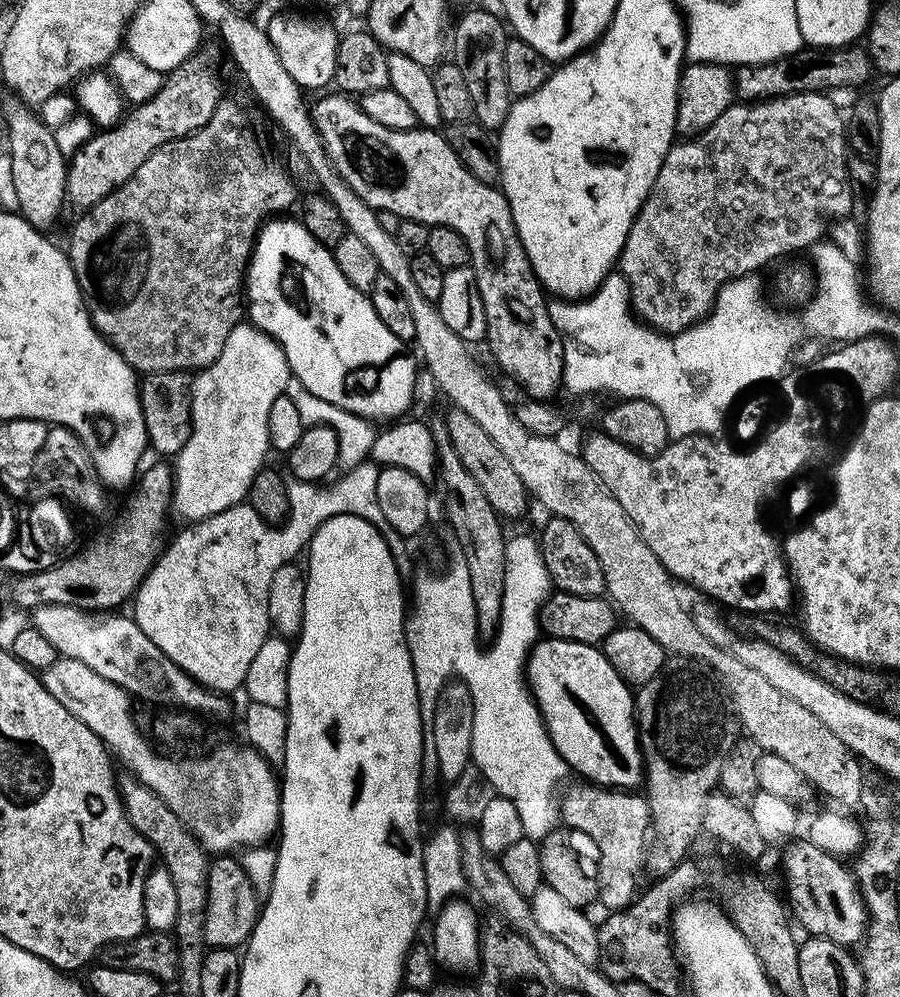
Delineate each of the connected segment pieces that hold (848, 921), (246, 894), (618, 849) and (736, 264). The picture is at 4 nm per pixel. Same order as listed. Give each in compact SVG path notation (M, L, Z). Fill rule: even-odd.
M806 838L793 839L785 848L788 848L784 852L786 904L795 923L800 923L809 937L826 938L845 946L859 945L868 930L868 907L864 904L853 869L849 865L847 868L841 857L818 850L818 846Z
M220 854L208 870L208 908L205 910L204 943L208 948L234 948L251 936L262 907L246 870L242 870L239 859L232 854Z
M591 782L576 783L580 784L567 785L568 793L565 796L563 793L560 800L561 821L594 838L594 846L598 846L599 903L604 903L608 910L626 908L641 891L640 875L643 877L646 872L646 845L652 822L650 806L643 795L632 790L601 788Z
M799 92L789 96L776 96L772 100L755 102L733 102L709 128L702 130L697 136L689 136L673 143L662 162L662 170L658 170L658 178L654 178L654 186L650 194L642 202L634 222L630 226L630 234L626 234L626 242L620 251L618 270L628 280L628 289L632 299L633 313L648 327L657 332L675 334L697 324L712 311L717 294L731 280L759 273L759 268L788 256L791 252L800 252L803 248L811 249L825 239L833 221L847 217L852 212L854 193L852 183L848 181L848 158L850 149L846 135L846 120L836 109L831 95L823 92Z

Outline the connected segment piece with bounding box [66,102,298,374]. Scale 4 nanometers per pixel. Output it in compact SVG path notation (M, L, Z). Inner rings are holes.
M221 102L214 110L210 122L202 126L197 132L178 138L174 142L166 142L161 148L156 148L154 154L134 170L134 174L122 186L118 186L102 202L98 202L83 213L84 216L72 228L72 241L66 244L68 260L74 270L74 278L80 287L80 296L84 299L84 307L88 309L88 316L93 326L100 331L105 340L109 340L126 358L130 367L137 373L149 372L183 372L209 368L218 354L222 354L222 346L226 346L226 338L230 338L230 330L242 320L242 285L248 267L248 259L252 256L252 246L256 242L256 235L260 233L269 218L279 217L288 207L295 205L298 200L293 177L283 167L272 168L270 161L264 157L260 144L244 129L244 120L234 105Z

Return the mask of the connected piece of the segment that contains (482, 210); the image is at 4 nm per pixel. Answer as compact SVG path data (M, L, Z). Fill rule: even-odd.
M344 94L335 95L322 97L310 108L312 121L333 170L371 208L393 212L401 220L417 220L429 226L450 226L462 234L466 250L470 250L468 262L478 282L478 294L482 294L482 310L486 310L486 345L492 351L497 366L513 376L528 391L531 399L551 401L552 395L562 388L566 340L550 318L544 287L530 266L530 258L526 258L526 250L522 250L522 242L503 191L499 187L478 182L478 178L474 178L474 174L462 166L439 131L423 126L406 130L387 128L366 115L355 99Z

